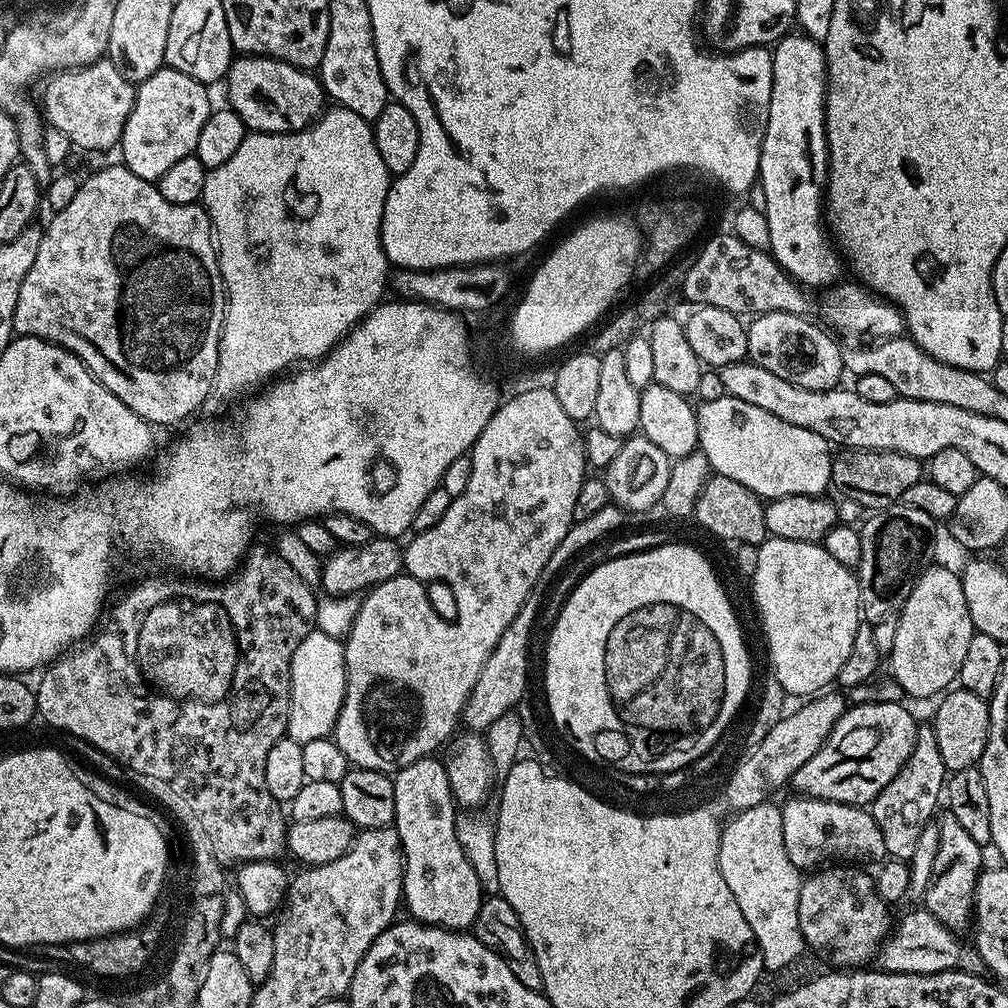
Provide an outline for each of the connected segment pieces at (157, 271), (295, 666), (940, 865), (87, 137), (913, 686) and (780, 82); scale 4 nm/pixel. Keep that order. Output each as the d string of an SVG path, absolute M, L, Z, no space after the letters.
M116 162L109 168L100 168L93 176L83 177L80 180L80 189L78 194L74 194L74 198L70 201L70 206L66 206L62 211L55 213L51 217L53 220L49 222L48 229L45 227L40 234L38 242L38 254L34 257L34 262L30 262L30 270L26 270L26 278L22 278L22 290L18 290L18 306L14 306L14 318L12 319L12 331L16 336L33 336L39 340L49 340L52 344L57 344L60 348L65 348L68 352L73 352L85 366L90 370L90 374L98 381L102 382L102 386L106 386L106 390L110 390L110 394L114 394L114 398L118 398L130 410L134 410L134 414L138 414L143 420L148 421L153 426L159 424L176 424L179 420L187 418L191 412L196 412L204 404L204 399L214 392L216 382L216 371L218 370L218 350L220 349L220 331L224 325L224 306L226 297L224 295L224 279L220 273L220 262L218 253L214 243L214 233L212 231L212 220L208 216L203 203L195 204L175 204L174 202L166 202L166 198L162 198L159 187L153 181L138 178L138 174L134 174L130 169L125 168L123 163Z
M317 630L306 634L306 638L298 642L298 650L294 650L290 666L290 682L292 693L286 735L300 744L331 737L346 694L343 643L330 634Z
M944 814L938 823L938 854L934 857L933 874L930 886L926 890L922 904L930 914L956 934L962 933L964 927L973 923L972 899L976 893L976 879L979 878L986 861L982 853L982 845L974 842L966 830L962 830L958 818Z
M101 58L81 68L51 73L43 84L43 119L51 127L63 130L73 146L88 152L104 152L119 145L126 118L134 110L137 85L126 79L112 60Z
M929 566L918 578L914 590L910 590L910 598L906 598L903 608L896 616L896 633L894 646L890 653L892 659L892 676L896 684L908 696L917 696L924 700L927 696L939 697L945 690L957 683L962 670L962 658L970 646L970 638L974 631L970 610L966 602L966 590L963 579L956 576L948 568Z
M789 34L777 40L772 53L772 89L770 90L770 114L766 122L766 130L762 138L762 150L760 151L760 175L758 177L758 192L764 195L764 204L762 211L766 218L766 226L770 226L770 242L768 248L770 255L780 264L780 267L792 277L793 280L809 289L817 288L823 290L839 281L840 264L842 268L842 256L839 251L824 237L824 228L826 232L826 185L828 182L828 131L826 130L826 118L824 117L824 95L828 93L828 67L824 57L824 45L821 41L811 40L809 36L803 34Z

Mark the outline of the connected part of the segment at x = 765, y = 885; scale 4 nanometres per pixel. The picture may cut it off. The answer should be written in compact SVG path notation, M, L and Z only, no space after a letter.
M765 802L737 811L732 821L725 823L720 829L720 849L718 850L718 866L722 870L722 878L726 878L726 886L730 886L730 894L734 894L734 902L742 909L746 922L750 922L750 930L754 930L754 938L758 942L760 952L764 956L764 967L770 973L780 972L788 968L803 952L806 952L804 935L798 922L798 894L802 883L802 872L790 862L790 854L786 854L786 838L782 834L782 814L779 803Z

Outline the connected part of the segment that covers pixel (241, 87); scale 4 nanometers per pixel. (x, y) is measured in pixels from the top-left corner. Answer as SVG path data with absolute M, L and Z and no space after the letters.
M237 55L228 71L227 84L227 107L236 111L238 118L242 118L245 129L253 132L297 132L308 127L326 108L325 90L311 71L295 68L272 56Z

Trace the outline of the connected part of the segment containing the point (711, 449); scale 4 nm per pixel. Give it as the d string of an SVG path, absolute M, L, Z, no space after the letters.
M725 394L722 398L700 400L695 405L698 422L698 448L708 460L709 469L717 476L734 478L742 482L752 493L768 500L777 500L779 496L824 496L832 482L833 445L822 434L782 422L774 414L766 414L759 406L750 406L742 398Z

